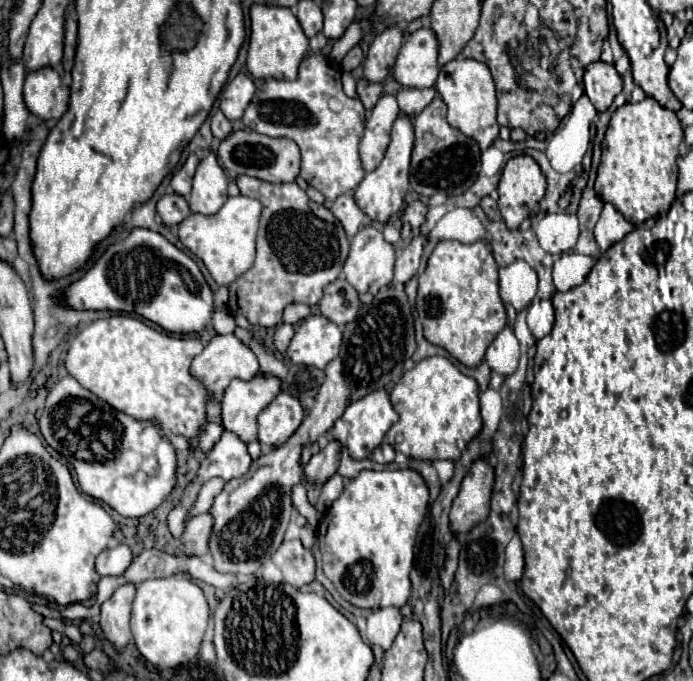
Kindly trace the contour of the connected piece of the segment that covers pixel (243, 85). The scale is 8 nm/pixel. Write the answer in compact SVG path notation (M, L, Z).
M238 74L220 94L220 110L228 120L242 118L246 106L254 96L254 82L246 74Z

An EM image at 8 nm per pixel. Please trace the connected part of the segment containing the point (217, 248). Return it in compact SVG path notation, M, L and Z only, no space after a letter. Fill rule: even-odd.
M242 194L230 196L214 216L190 214L186 220L182 220L178 238L196 258L204 262L204 266L208 268L218 286L228 286L240 274L250 270L254 264L256 256L254 240L258 232L260 214L262 214L262 204L258 200Z

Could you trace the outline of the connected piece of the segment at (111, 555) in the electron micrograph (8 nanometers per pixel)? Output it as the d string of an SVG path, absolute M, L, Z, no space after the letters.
M118 544L114 548L104 550L96 558L96 572L100 576L122 576L130 564L132 564L130 548L124 544Z

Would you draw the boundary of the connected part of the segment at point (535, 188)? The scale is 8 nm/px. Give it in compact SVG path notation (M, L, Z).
M528 154L514 156L506 162L498 184L498 208L508 228L518 228L546 192L546 178L536 160Z

